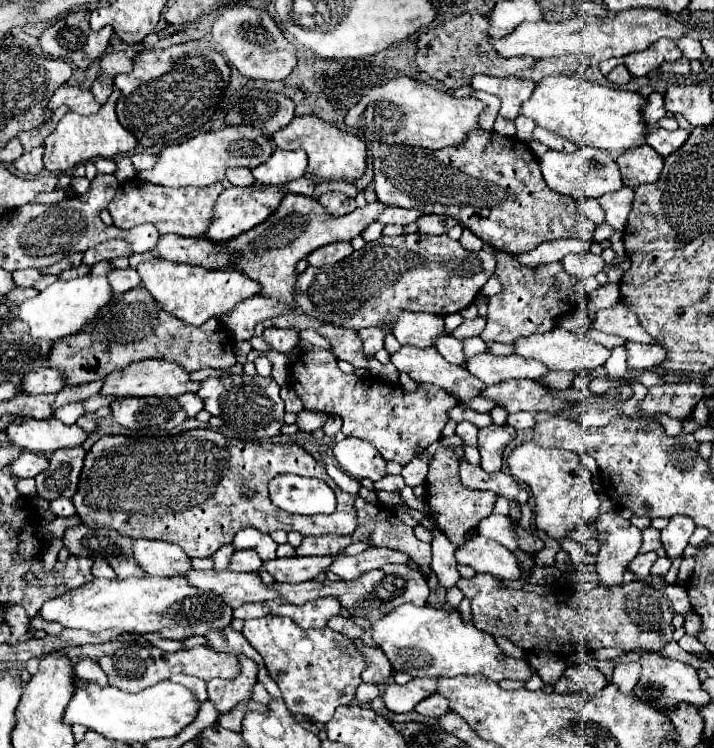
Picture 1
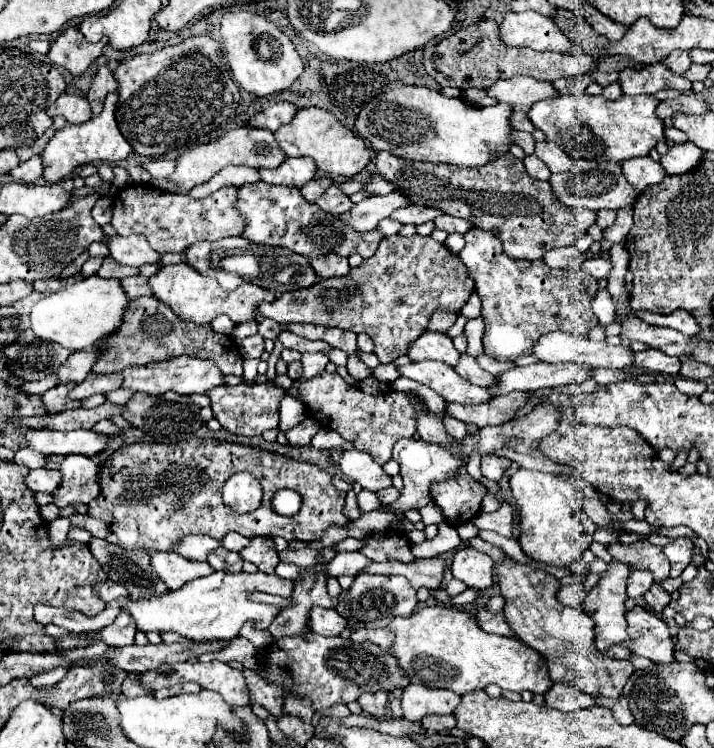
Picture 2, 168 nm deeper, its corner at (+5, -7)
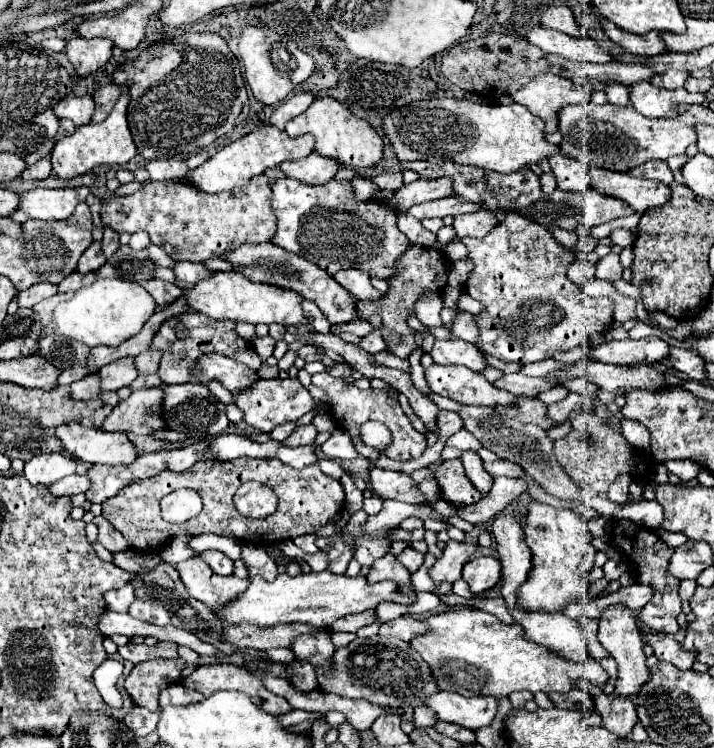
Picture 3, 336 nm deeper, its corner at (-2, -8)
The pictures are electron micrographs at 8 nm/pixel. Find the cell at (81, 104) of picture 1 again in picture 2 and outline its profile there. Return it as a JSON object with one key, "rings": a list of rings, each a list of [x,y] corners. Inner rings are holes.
{"rings":[[[63,93],[55,101],[55,105],[47,109],[47,113],[51,117],[63,115],[69,123],[85,123],[91,119],[91,109],[89,109],[87,99],[79,97],[79,95],[67,95],[67,93]]]}

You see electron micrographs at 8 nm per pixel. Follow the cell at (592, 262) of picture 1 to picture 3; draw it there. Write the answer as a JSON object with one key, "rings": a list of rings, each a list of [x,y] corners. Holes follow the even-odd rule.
{"rings":[[[610,252],[608,256],[604,256],[596,262],[596,278],[608,280],[608,282],[614,282],[614,280],[622,278],[622,264],[620,264],[618,254]]]}

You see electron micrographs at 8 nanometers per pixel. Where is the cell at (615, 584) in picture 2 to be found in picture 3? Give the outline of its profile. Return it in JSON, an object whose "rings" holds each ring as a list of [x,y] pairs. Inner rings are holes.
{"rings":[[[612,604],[612,606],[604,608],[604,612],[600,616],[598,640],[612,654],[612,658],[618,662],[618,680],[616,680],[614,692],[618,696],[634,696],[640,690],[642,682],[646,682],[648,668],[646,668],[646,656],[642,652],[644,642],[642,642],[640,628],[636,626],[636,618],[634,618],[632,610],[626,608],[624,604]]]}

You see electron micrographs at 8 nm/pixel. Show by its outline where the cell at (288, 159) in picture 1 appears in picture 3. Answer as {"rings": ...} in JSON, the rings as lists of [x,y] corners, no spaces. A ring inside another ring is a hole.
{"rings":[[[312,152],[298,162],[282,162],[278,168],[284,172],[286,178],[294,178],[304,184],[326,184],[334,178],[338,164],[332,158],[322,158]]]}

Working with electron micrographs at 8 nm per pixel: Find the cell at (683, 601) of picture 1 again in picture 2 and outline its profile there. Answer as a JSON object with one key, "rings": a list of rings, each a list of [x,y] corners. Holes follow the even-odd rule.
{"rings":[[[653,583],[653,587],[649,589],[649,593],[643,595],[643,599],[645,599],[645,605],[659,615],[669,605],[671,595],[661,587],[661,583]]]}

